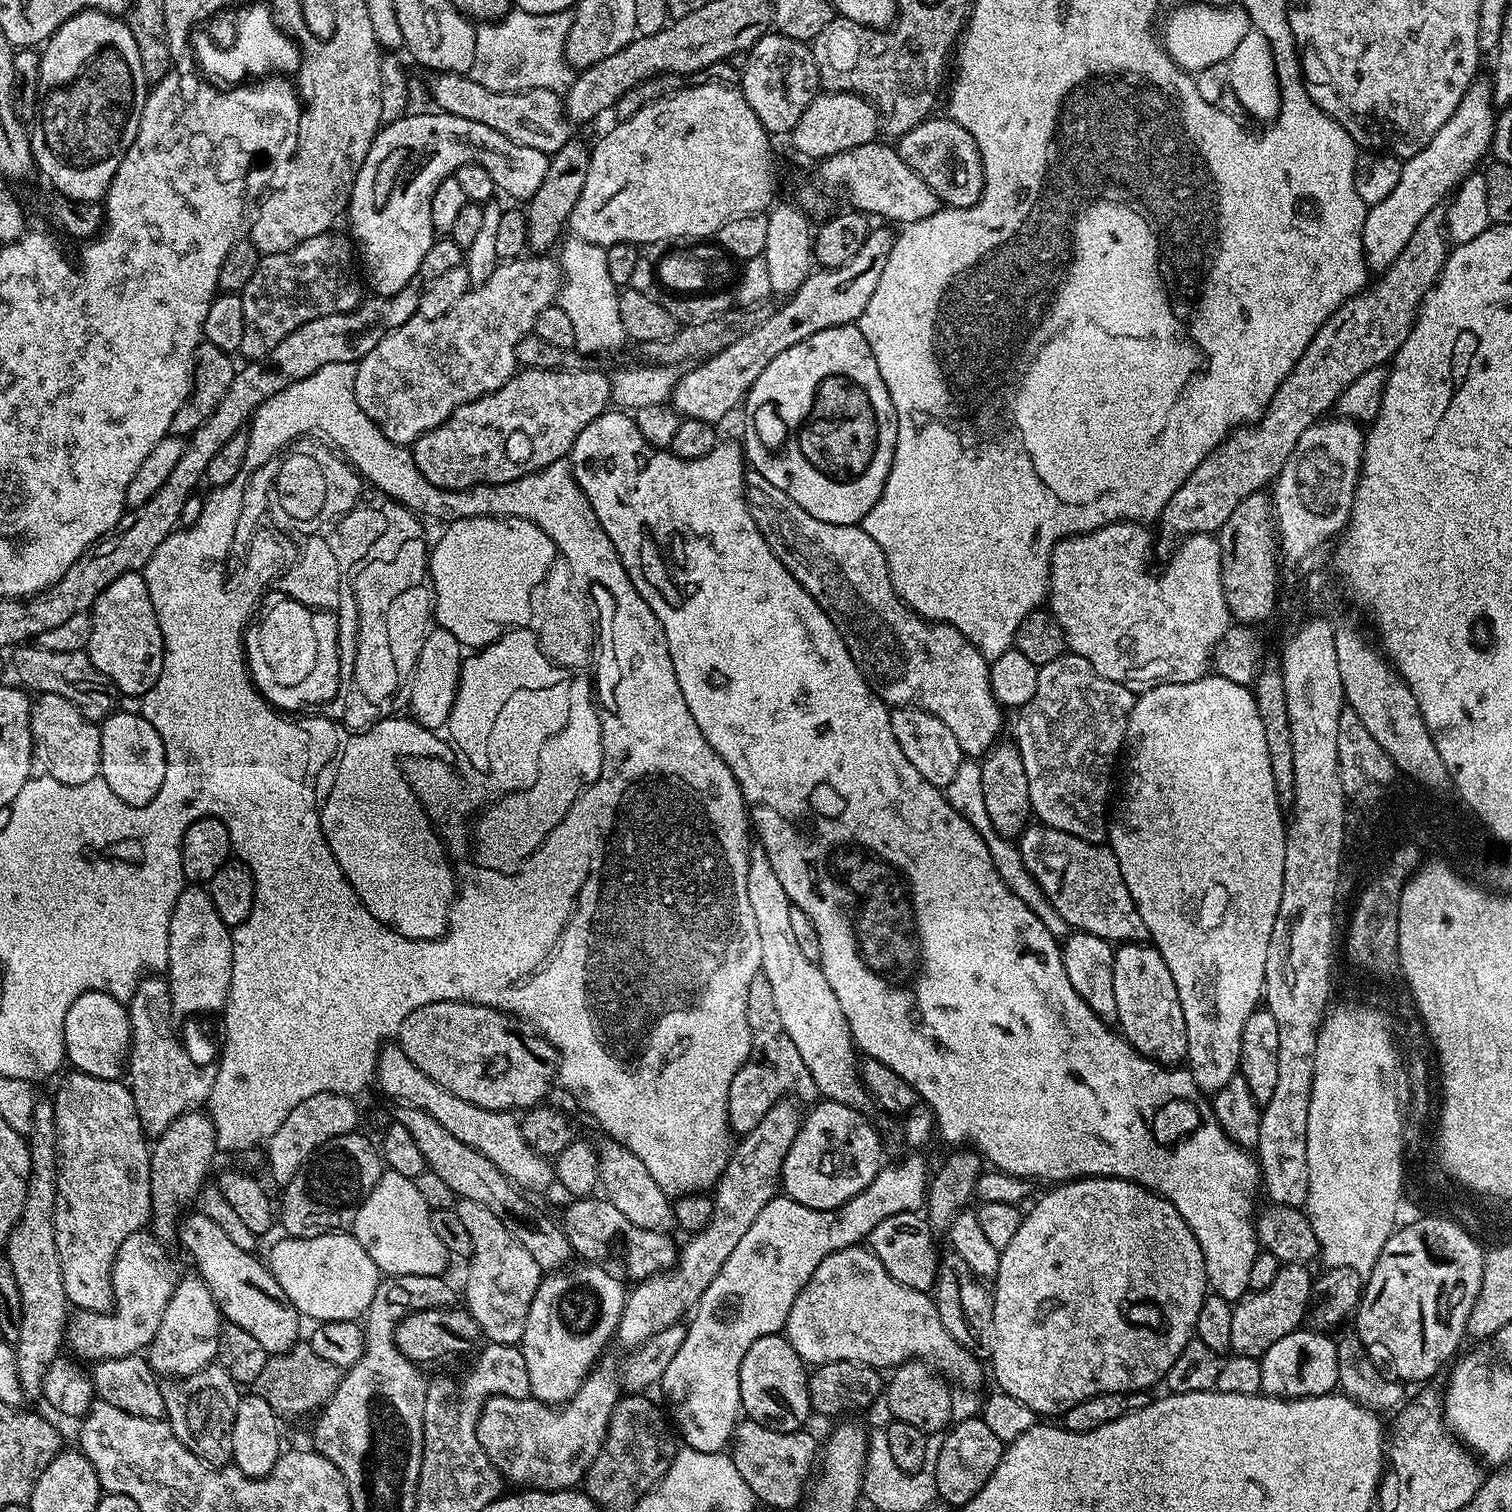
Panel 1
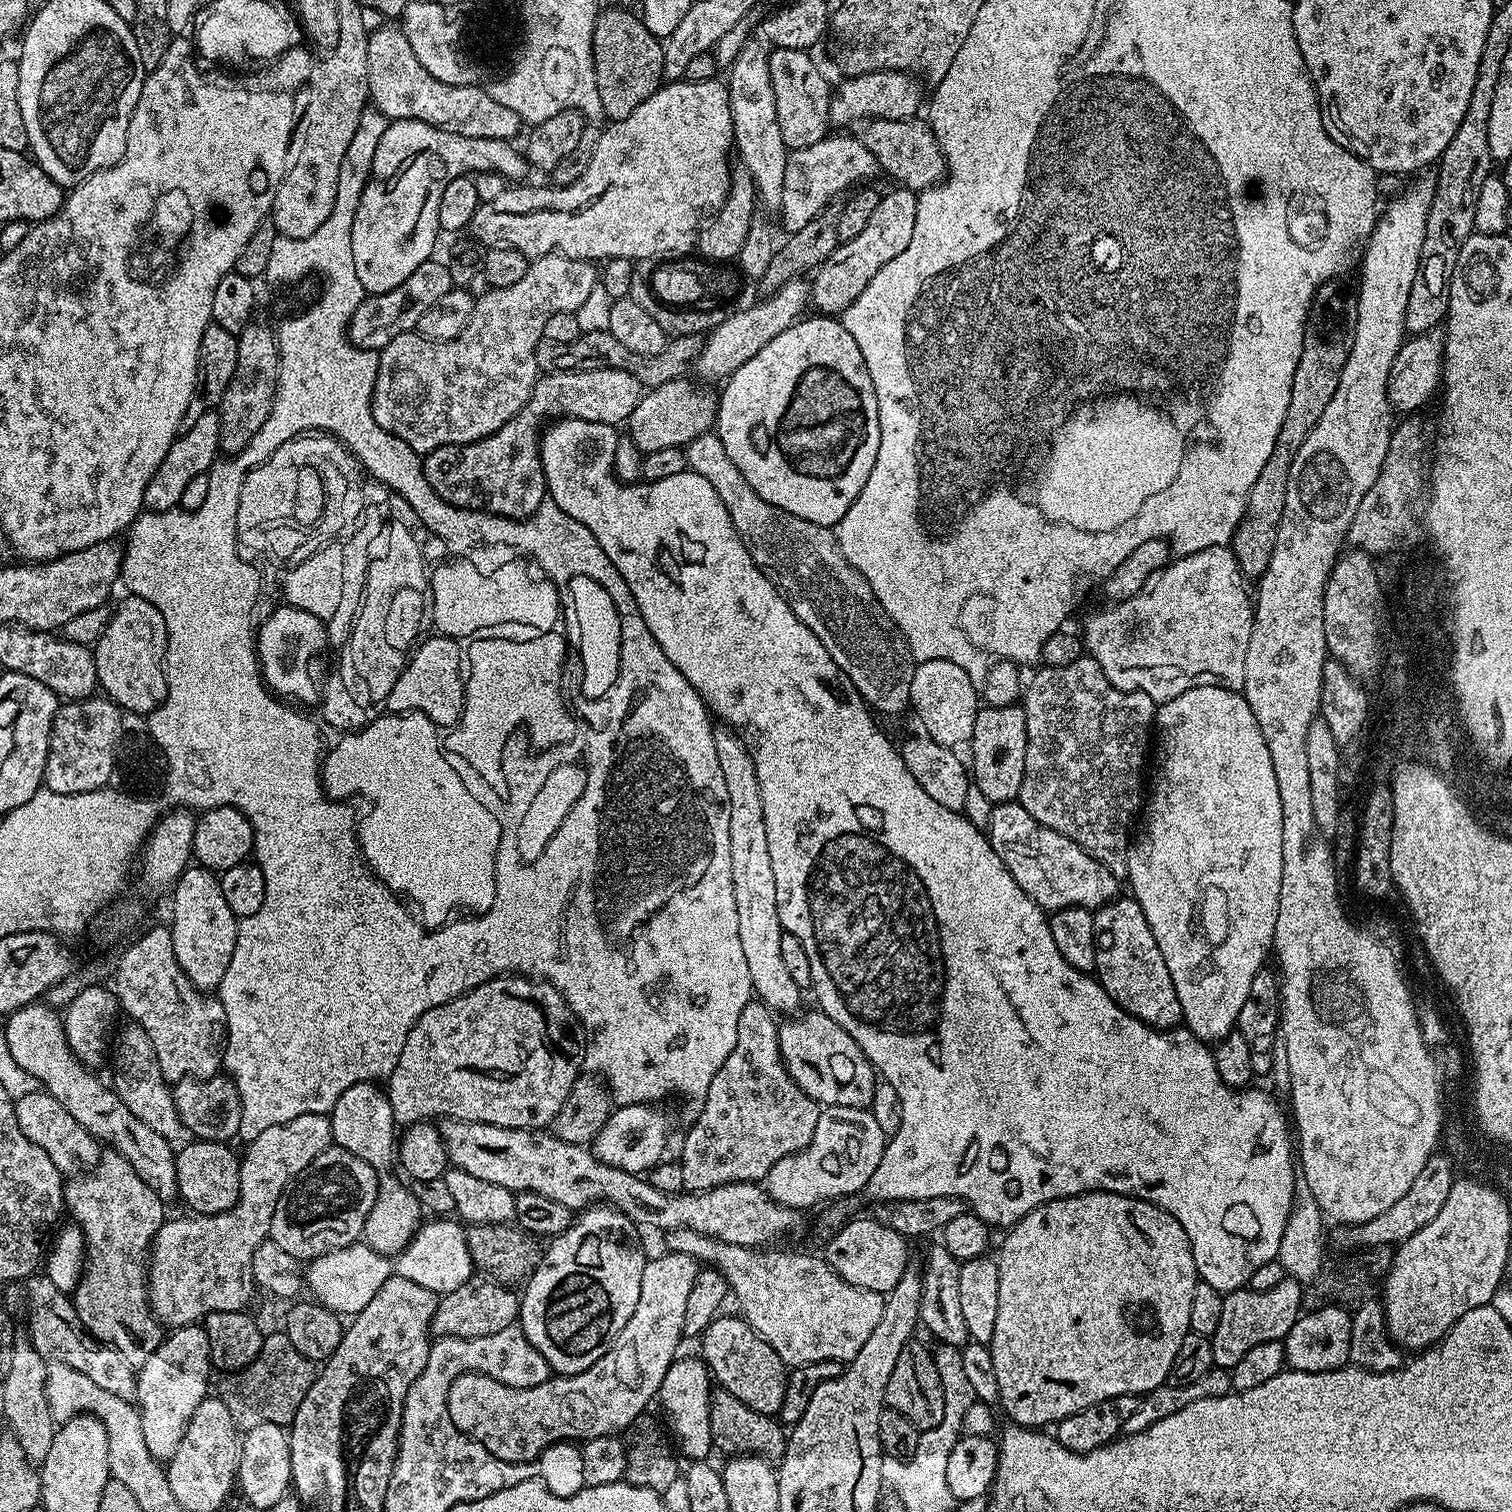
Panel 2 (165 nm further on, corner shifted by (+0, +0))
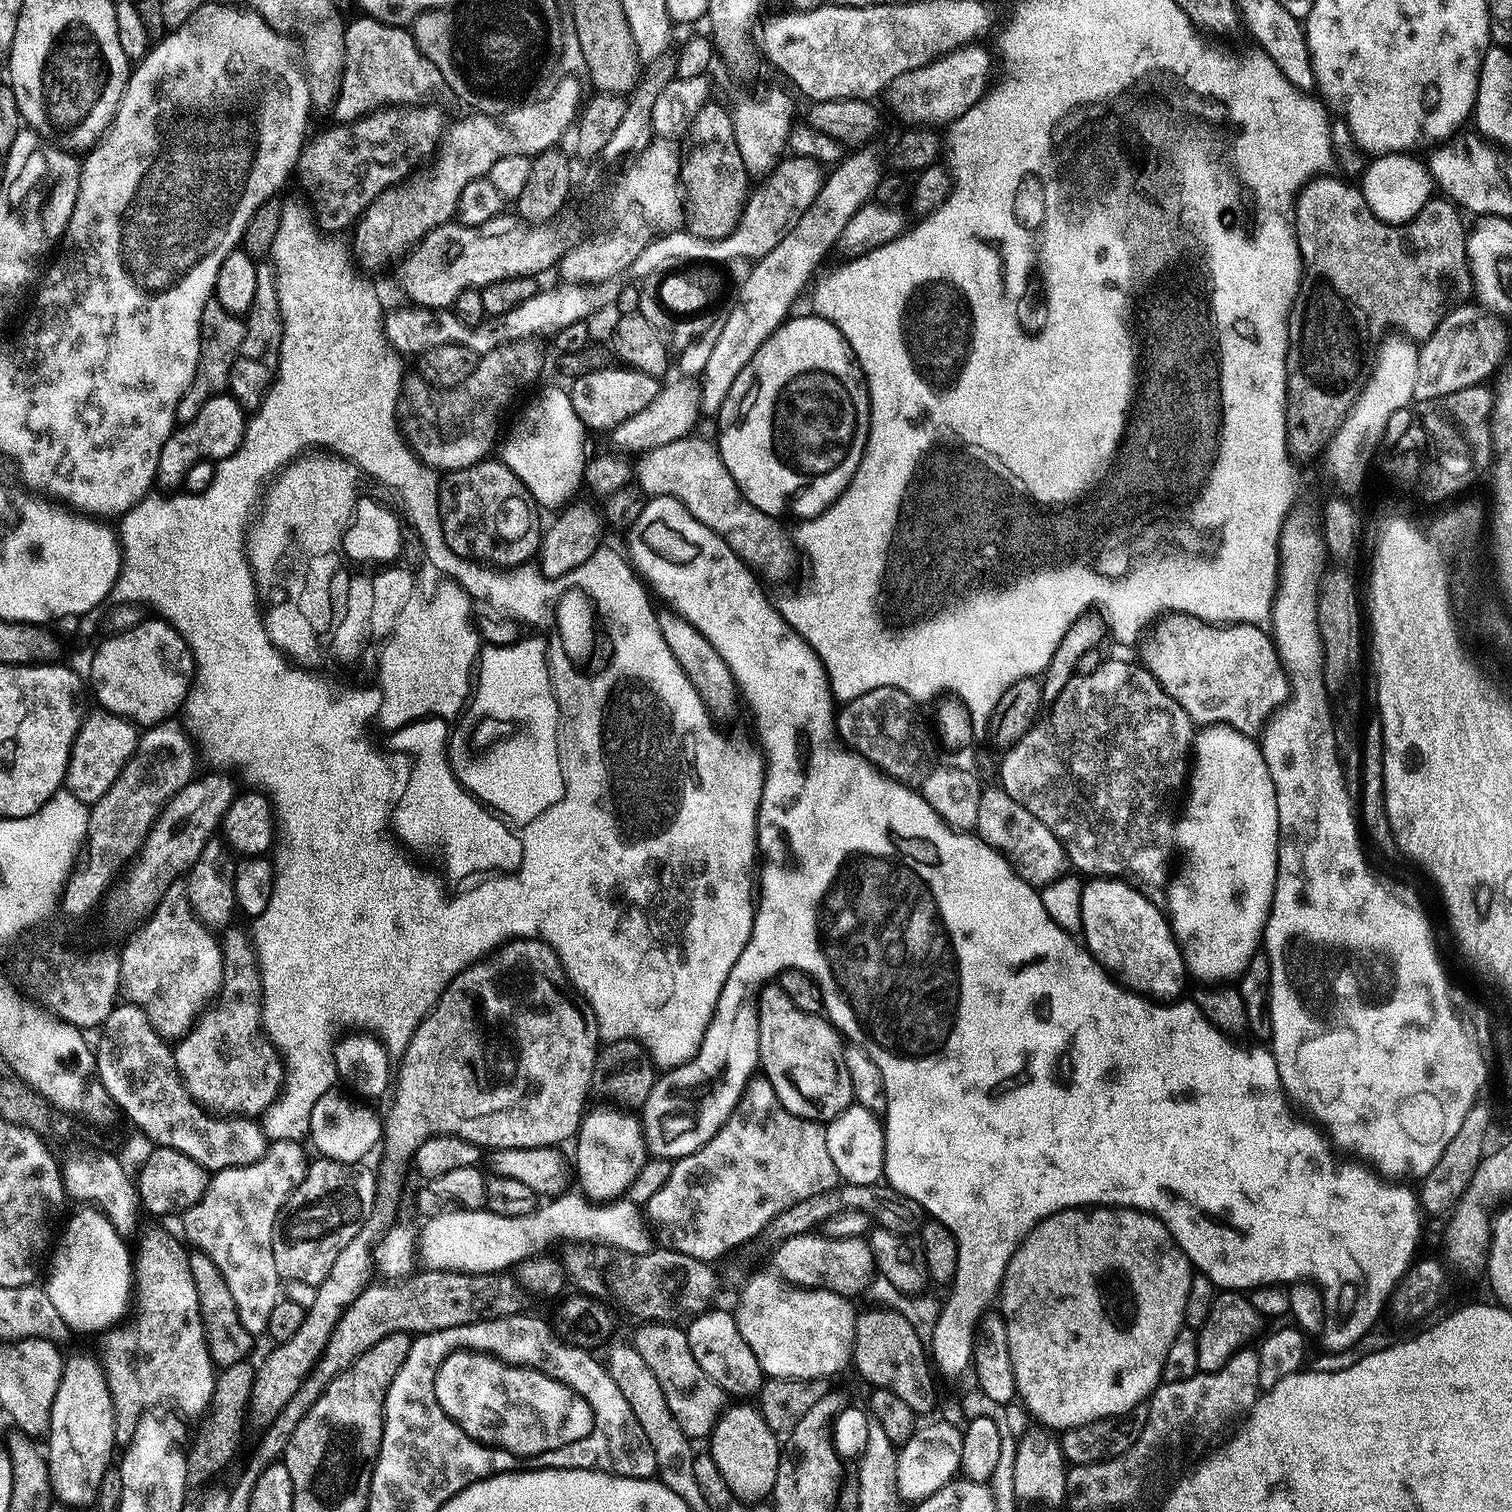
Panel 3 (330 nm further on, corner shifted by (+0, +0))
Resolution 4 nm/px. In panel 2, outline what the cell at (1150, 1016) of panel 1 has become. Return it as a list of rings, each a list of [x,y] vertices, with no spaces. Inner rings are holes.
[[[1117,898],[1103,908],[1095,909],[1092,921],[1096,935],[1094,975],[1106,994],[1151,1028],[1171,1030],[1181,1027],[1184,1018],[1182,1002],[1178,1002],[1178,990],[1174,990],[1170,970],[1166,970],[1162,950],[1158,950],[1158,942],[1154,942],[1142,906],[1131,898]]]

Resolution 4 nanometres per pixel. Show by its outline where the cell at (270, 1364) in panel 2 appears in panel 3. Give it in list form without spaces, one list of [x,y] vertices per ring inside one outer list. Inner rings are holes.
[[[248,1360],[223,1368],[217,1373],[210,1402],[197,1419],[199,1422],[194,1440],[188,1445],[185,1453],[188,1481],[191,1485],[196,1486],[206,1481],[208,1477],[224,1469],[235,1456],[242,1434],[241,1430],[235,1427],[239,1422],[241,1424],[247,1413],[254,1376],[255,1367]]]

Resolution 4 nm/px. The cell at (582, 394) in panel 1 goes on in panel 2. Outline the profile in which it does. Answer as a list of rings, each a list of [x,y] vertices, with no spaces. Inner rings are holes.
[[[585,367],[579,372],[550,372],[541,375],[537,379],[536,384],[532,387],[532,397],[528,399],[528,405],[521,410],[514,418],[510,418],[510,422],[506,422],[494,434],[490,434],[481,440],[475,440],[469,444],[451,444],[450,446],[442,446],[436,448],[434,451],[427,453],[423,457],[424,470],[427,482],[433,487],[434,494],[442,497],[446,503],[453,504],[458,508],[472,508],[476,503],[475,500],[479,496],[500,496],[504,492],[504,508],[502,508],[503,515],[513,518],[527,518],[538,510],[538,506],[546,499],[546,485],[544,483],[544,471],[542,470],[542,462],[540,461],[540,441],[542,439],[542,427],[540,423],[543,420],[551,421],[553,418],[571,418],[573,420],[585,420],[586,422],[598,422],[599,424],[610,424],[613,426],[620,426],[627,421],[628,415],[634,410],[634,406],[638,406],[642,395],[642,386],[630,374],[626,374],[622,370],[590,370]]]

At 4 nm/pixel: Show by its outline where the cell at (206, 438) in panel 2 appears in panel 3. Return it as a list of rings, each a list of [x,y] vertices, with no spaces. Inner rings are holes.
[[[221,394],[210,398],[206,402],[206,406],[202,406],[202,410],[198,410],[198,414],[194,414],[194,418],[190,422],[180,424],[172,431],[170,438],[166,438],[166,446],[162,446],[162,458],[158,458],[155,487],[157,489],[172,488],[168,490],[179,489],[183,485],[186,474],[190,474],[190,466],[194,466],[203,460],[219,462],[226,459],[230,454],[234,454],[240,449],[240,443],[244,437],[245,423],[245,409],[241,408],[239,402],[231,394]]]

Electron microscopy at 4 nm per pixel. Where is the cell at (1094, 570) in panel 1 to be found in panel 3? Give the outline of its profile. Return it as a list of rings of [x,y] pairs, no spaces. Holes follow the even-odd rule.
[[[1169,611],[1160,619],[1147,629],[1146,635],[1139,641],[1138,660],[1159,682],[1162,690],[1166,690],[1166,694],[1170,694],[1170,698],[1174,698],[1174,702],[1178,702],[1178,706],[1182,706],[1182,710],[1186,710],[1197,725],[1228,724],[1239,732],[1259,733],[1266,717],[1286,696],[1286,677],[1271,635],[1258,624],[1208,623],[1187,616],[1185,612]]]

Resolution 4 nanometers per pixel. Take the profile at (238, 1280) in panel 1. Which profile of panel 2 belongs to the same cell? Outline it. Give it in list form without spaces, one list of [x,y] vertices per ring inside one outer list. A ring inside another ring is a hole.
[[[43,1003],[28,1004],[7,1017],[6,1023],[8,1025],[2,1032],[2,1039],[8,1044],[8,1056],[11,1063],[26,1070],[33,1081],[44,1080],[43,1087],[54,1098],[58,1098],[58,1102],[62,1102],[62,1106],[66,1106],[66,1110],[70,1110],[70,1114],[74,1114],[74,1118],[83,1126],[85,1132],[96,1137],[97,1141],[103,1142],[105,1145],[108,1143],[108,1146],[119,1152],[122,1158],[126,1158],[126,1162],[130,1162],[130,1166],[134,1166],[134,1174],[138,1174],[138,1178],[142,1178],[142,1182],[146,1182],[146,1186],[150,1186],[150,1190],[154,1190],[154,1194],[158,1194],[160,1200],[171,1202],[173,1199],[175,1201],[178,1196],[178,1178],[176,1177],[174,1146],[169,1140],[162,1138],[162,1134],[150,1130],[150,1126],[146,1126],[146,1122],[142,1122],[142,1118],[134,1118],[134,1114],[130,1114],[130,1110],[126,1110],[124,1103],[116,1097],[115,1091],[105,1081],[104,1085],[96,1077],[97,1073],[88,1069],[74,1055],[64,1033],[64,1021],[61,1013],[47,1008]]]

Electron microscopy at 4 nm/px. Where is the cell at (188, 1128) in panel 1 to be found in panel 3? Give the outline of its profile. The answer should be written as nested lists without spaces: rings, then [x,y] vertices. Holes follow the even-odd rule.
[[[229,927],[222,936],[224,982],[220,994],[195,1027],[180,1038],[174,1055],[178,1074],[195,1104],[223,1118],[259,1118],[279,1095],[284,1070],[260,1022],[260,968],[249,933],[236,927]]]

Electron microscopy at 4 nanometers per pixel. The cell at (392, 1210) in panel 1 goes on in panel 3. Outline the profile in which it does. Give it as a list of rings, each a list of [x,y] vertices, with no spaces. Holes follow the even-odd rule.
[[[333,1088],[315,1102],[314,1109],[311,1110],[308,1138],[323,1159],[342,1161],[344,1164],[359,1163],[379,1145],[383,1137],[383,1121],[378,1112],[376,1114],[362,1105],[365,1103],[356,1101],[353,1097],[350,1099],[346,1096],[347,1093],[339,1091]]]

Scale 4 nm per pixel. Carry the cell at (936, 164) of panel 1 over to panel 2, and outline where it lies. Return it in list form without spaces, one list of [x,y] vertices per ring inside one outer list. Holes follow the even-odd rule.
[[[920,118],[911,120],[869,120],[863,125],[862,141],[874,154],[881,173],[889,172],[897,185],[913,190],[931,188],[946,175],[944,151],[932,133],[931,124]]]

